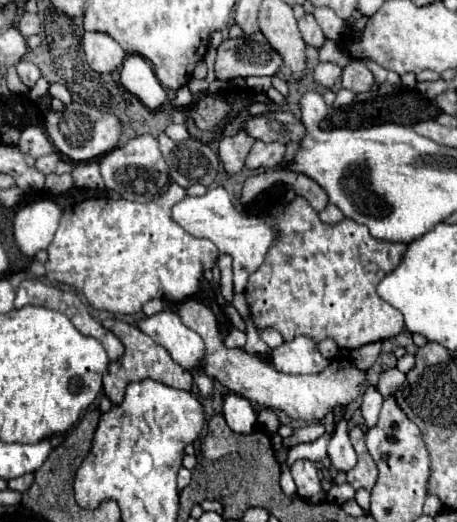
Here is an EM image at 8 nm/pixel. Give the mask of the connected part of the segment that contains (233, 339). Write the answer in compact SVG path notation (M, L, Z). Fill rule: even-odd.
M236 328L230 330L228 336L224 338L224 344L226 344L228 348L242 348L244 342L246 342L246 334L240 332L240 330L236 330Z

